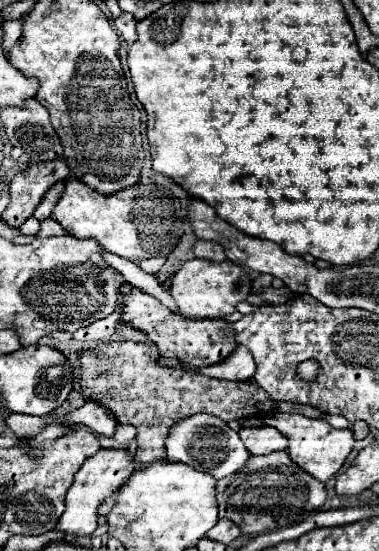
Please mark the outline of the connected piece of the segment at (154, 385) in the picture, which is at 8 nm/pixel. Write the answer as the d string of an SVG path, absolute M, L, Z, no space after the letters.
M112 342L100 348L82 352L78 358L82 396L84 400L94 400L110 408L120 424L132 424L138 430L136 448L136 468L152 462L166 460L164 440L172 424L198 412L206 412L222 418L224 422L246 418L246 416L266 416L274 412L276 406L268 394L254 382L228 382L216 380L192 370L164 368L156 360L160 358L154 344L136 342Z

